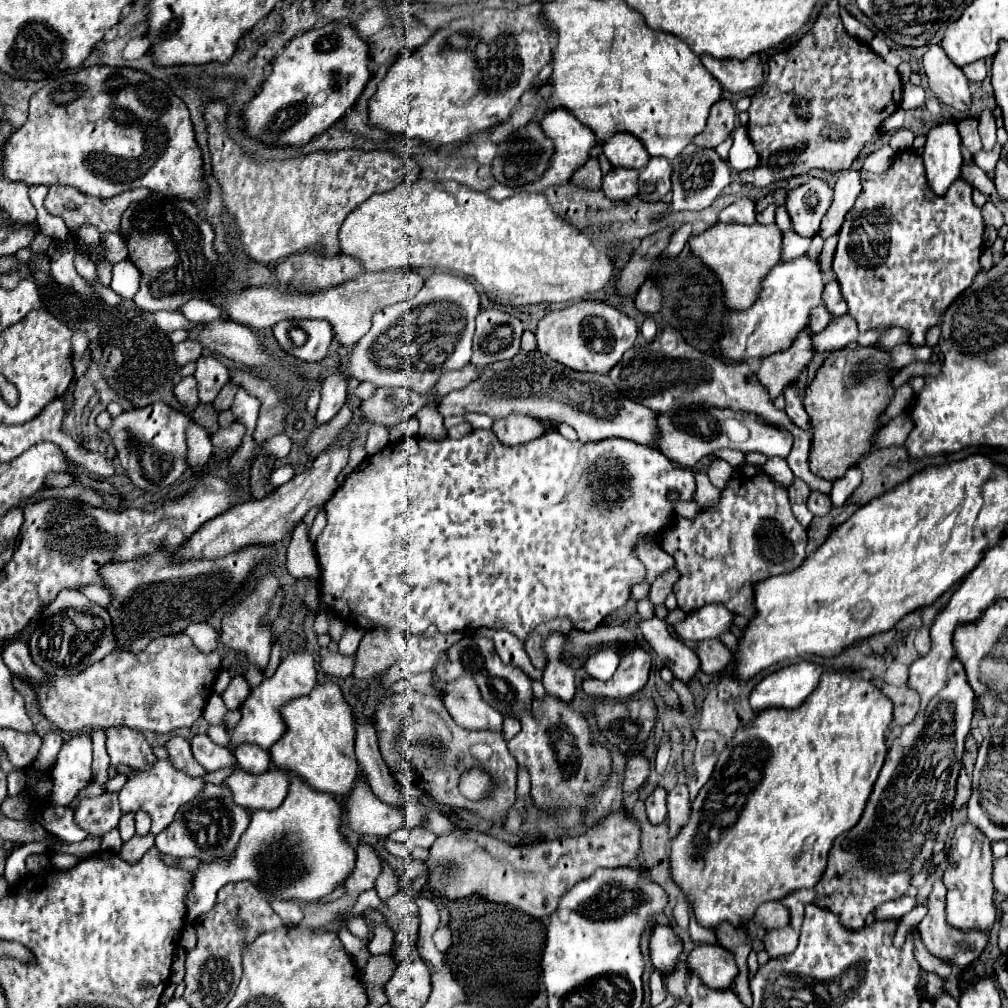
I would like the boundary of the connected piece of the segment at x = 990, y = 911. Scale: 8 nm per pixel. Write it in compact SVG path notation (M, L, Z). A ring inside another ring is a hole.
M970 822L956 828L948 852L948 866L944 872L946 894L946 922L956 928L984 928L986 932L996 920L994 888L992 888L992 842Z

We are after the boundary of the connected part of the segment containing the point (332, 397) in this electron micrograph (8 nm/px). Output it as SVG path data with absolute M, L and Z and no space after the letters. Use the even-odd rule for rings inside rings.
M336 368L334 372L330 372L324 378L322 400L320 400L320 406L318 406L318 412L316 412L318 424L330 422L338 414L338 410L346 402L346 386L348 386L348 376L342 368Z

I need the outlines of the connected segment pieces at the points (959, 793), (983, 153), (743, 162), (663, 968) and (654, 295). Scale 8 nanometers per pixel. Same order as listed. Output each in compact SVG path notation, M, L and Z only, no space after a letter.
M962 768L960 772L960 778L958 778L958 786L956 786L956 798L954 798L954 808L960 810L964 804L968 804L972 796L972 784L970 784L970 778L966 774L966 770Z
M996 143L992 150L985 150L982 148L974 155L974 161L977 162L984 172L988 173L994 171L996 164L1001 154L1002 146Z
M738 126L732 132L732 138L734 138L734 144L732 144L732 150L728 156L728 162L732 164L732 168L736 168L736 170L754 168L758 164L758 154L754 152L754 148L748 140L747 128Z
M656 924L650 940L650 958L654 968L658 968L662 974L670 974L676 968L680 954L682 954L682 940L674 934L674 930Z
M644 282L638 296L636 296L636 308L640 312L658 312L660 310L660 292L652 286L652 282Z

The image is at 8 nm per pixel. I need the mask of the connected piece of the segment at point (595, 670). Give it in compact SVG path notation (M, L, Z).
M602 648L600 652L596 652L594 656L588 658L584 670L600 680L610 680L610 676L614 676L616 666L620 666L620 656L618 652L614 652L612 648Z

